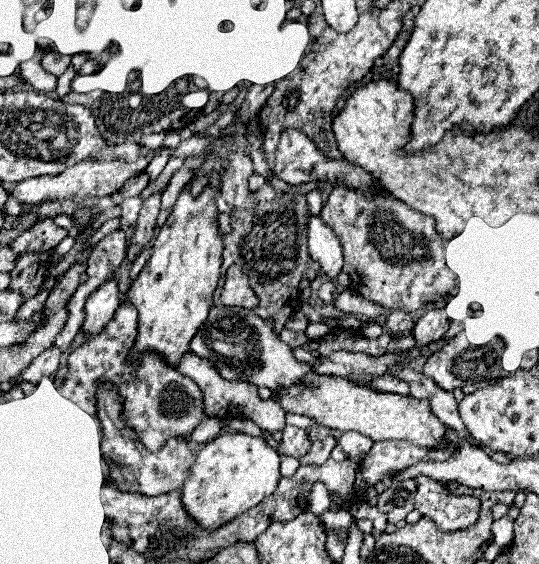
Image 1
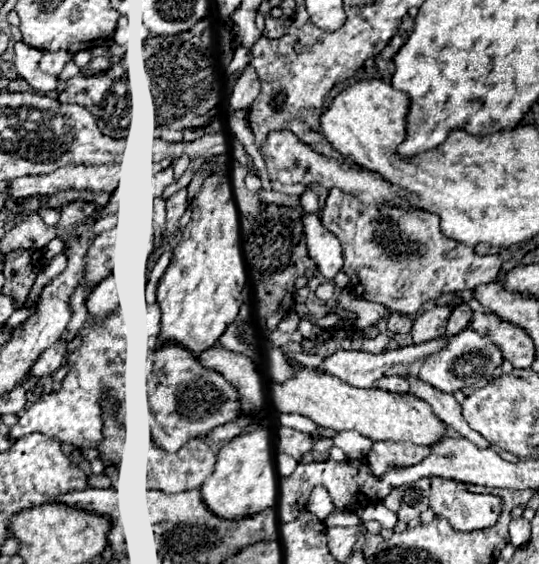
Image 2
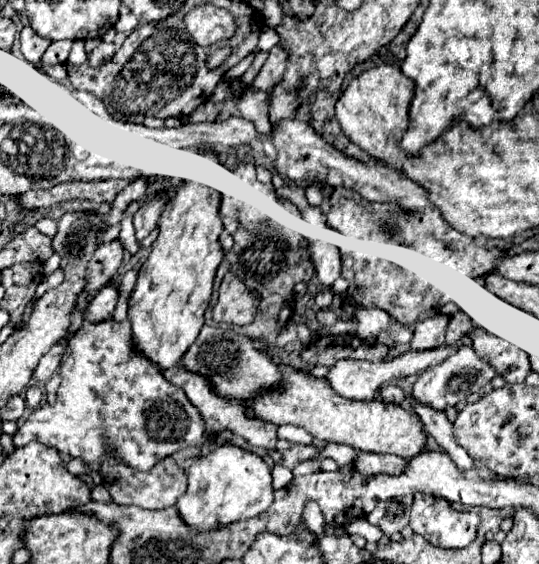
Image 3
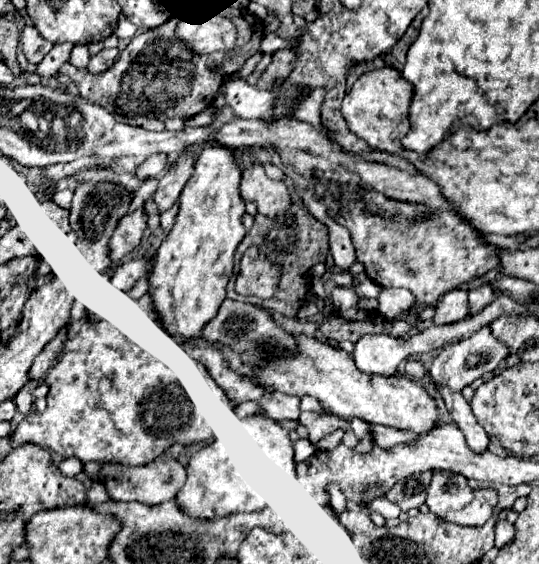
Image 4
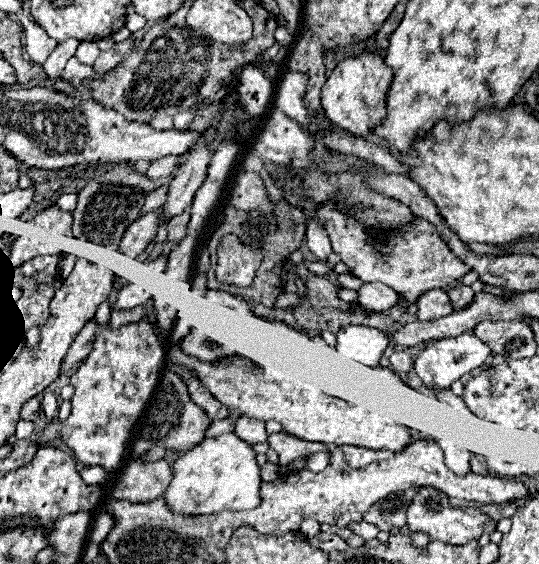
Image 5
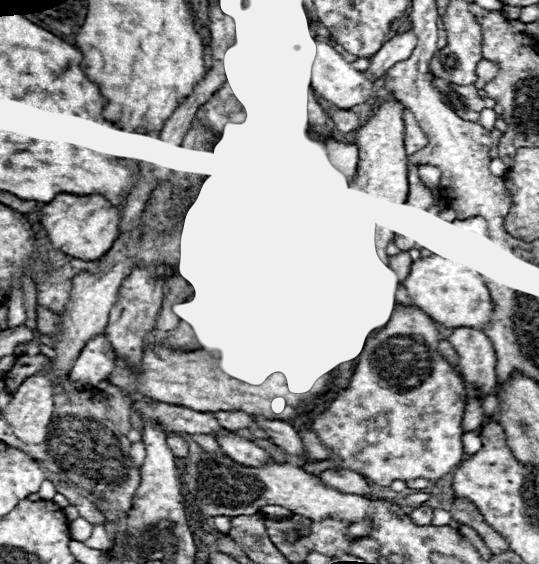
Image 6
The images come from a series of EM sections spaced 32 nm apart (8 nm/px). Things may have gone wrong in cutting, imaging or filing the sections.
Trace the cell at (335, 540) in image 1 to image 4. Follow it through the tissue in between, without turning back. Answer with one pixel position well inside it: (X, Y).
(437, 556)

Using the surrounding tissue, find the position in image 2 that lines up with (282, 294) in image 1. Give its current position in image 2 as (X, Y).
(277, 295)

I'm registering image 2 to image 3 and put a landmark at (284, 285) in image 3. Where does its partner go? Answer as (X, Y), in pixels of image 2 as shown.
(285, 276)

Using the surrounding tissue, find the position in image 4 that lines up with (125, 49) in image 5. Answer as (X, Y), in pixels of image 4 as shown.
(115, 55)

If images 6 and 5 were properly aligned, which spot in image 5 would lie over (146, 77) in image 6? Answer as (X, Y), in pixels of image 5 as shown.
(471, 177)

